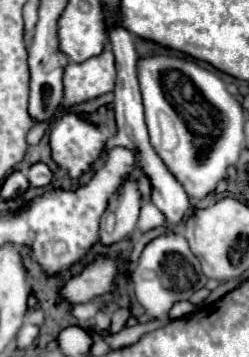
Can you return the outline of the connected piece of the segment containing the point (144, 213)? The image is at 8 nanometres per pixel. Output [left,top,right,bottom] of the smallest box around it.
[136,201,164,233]

